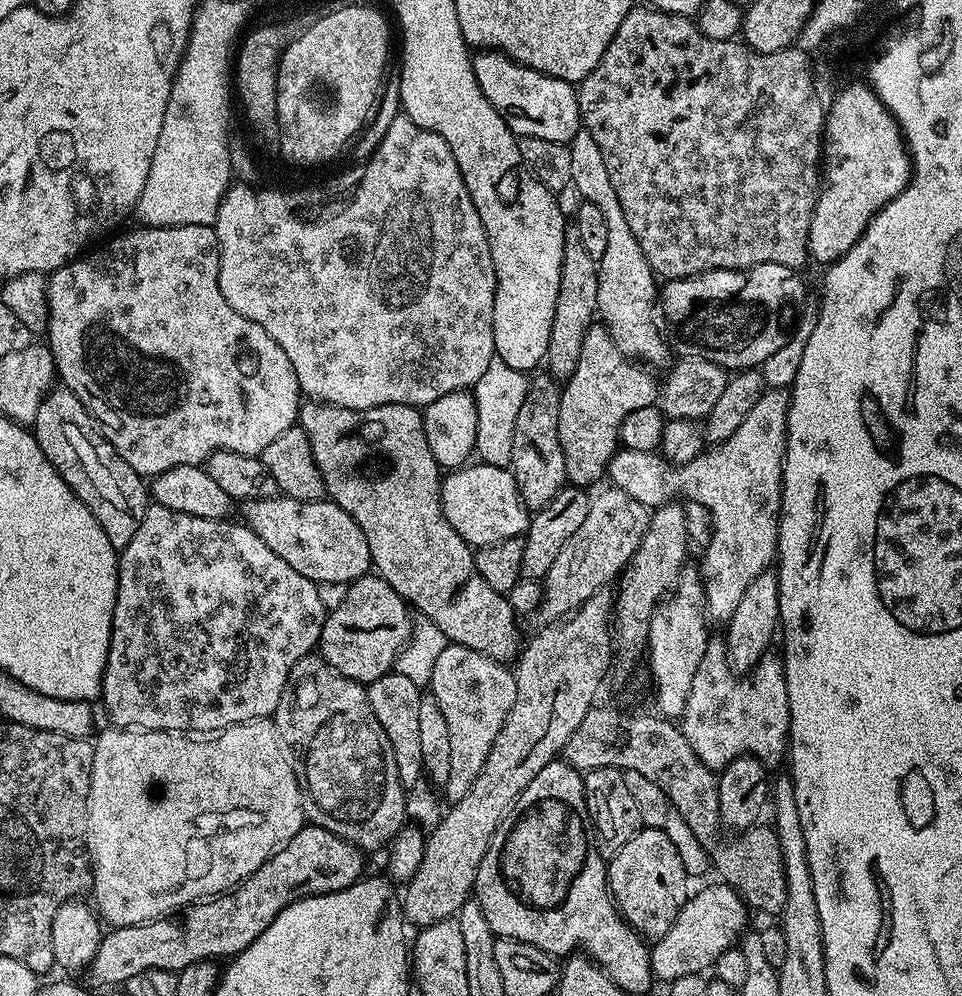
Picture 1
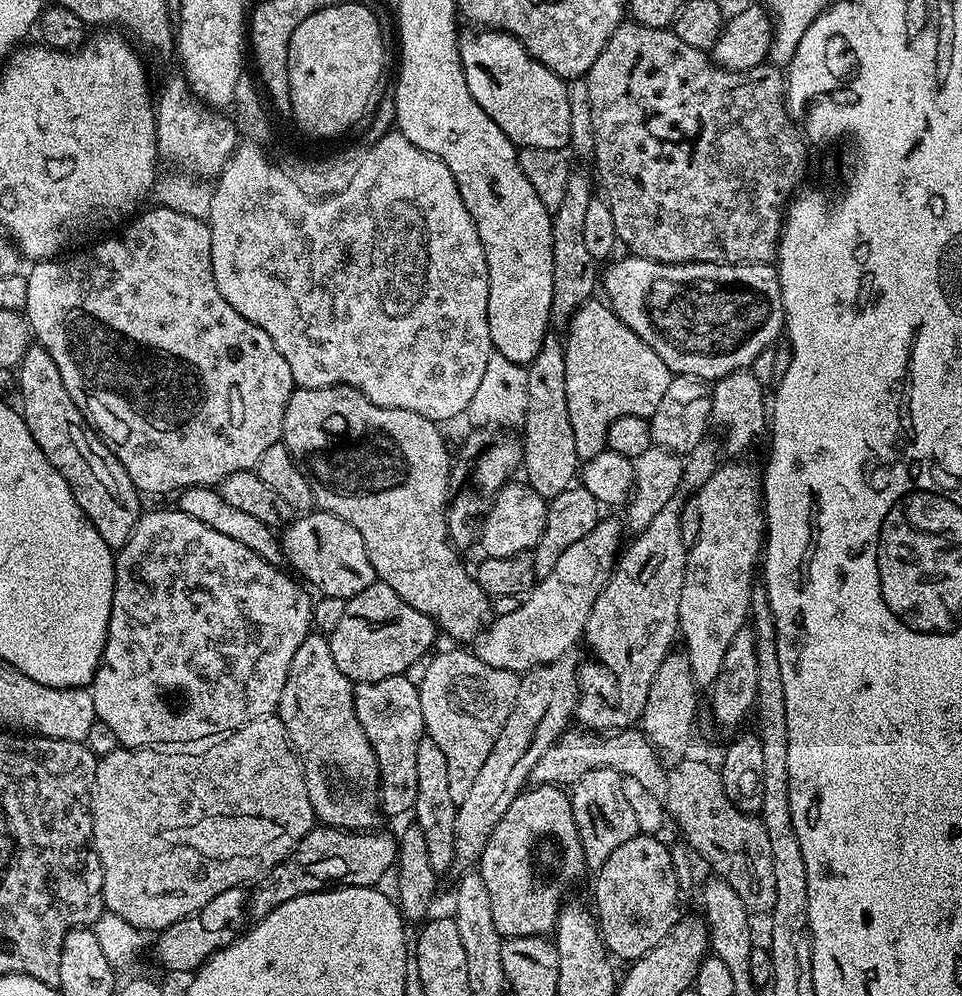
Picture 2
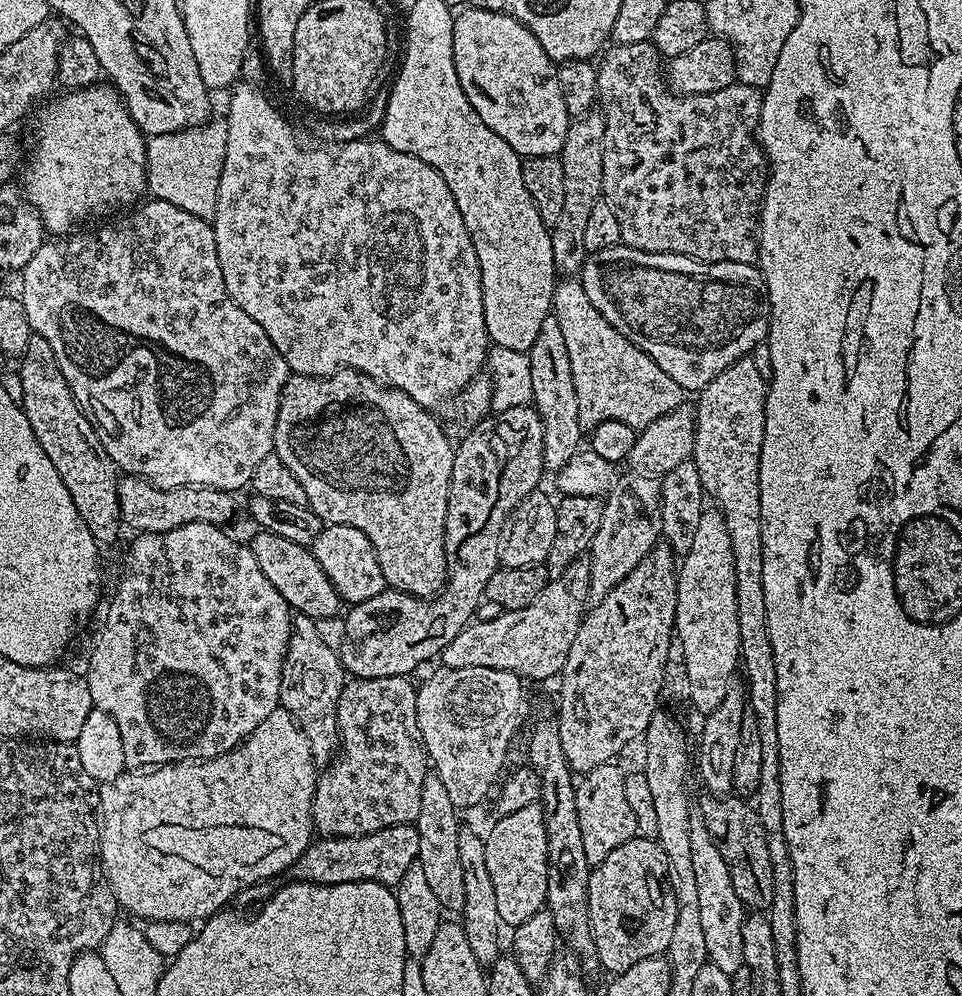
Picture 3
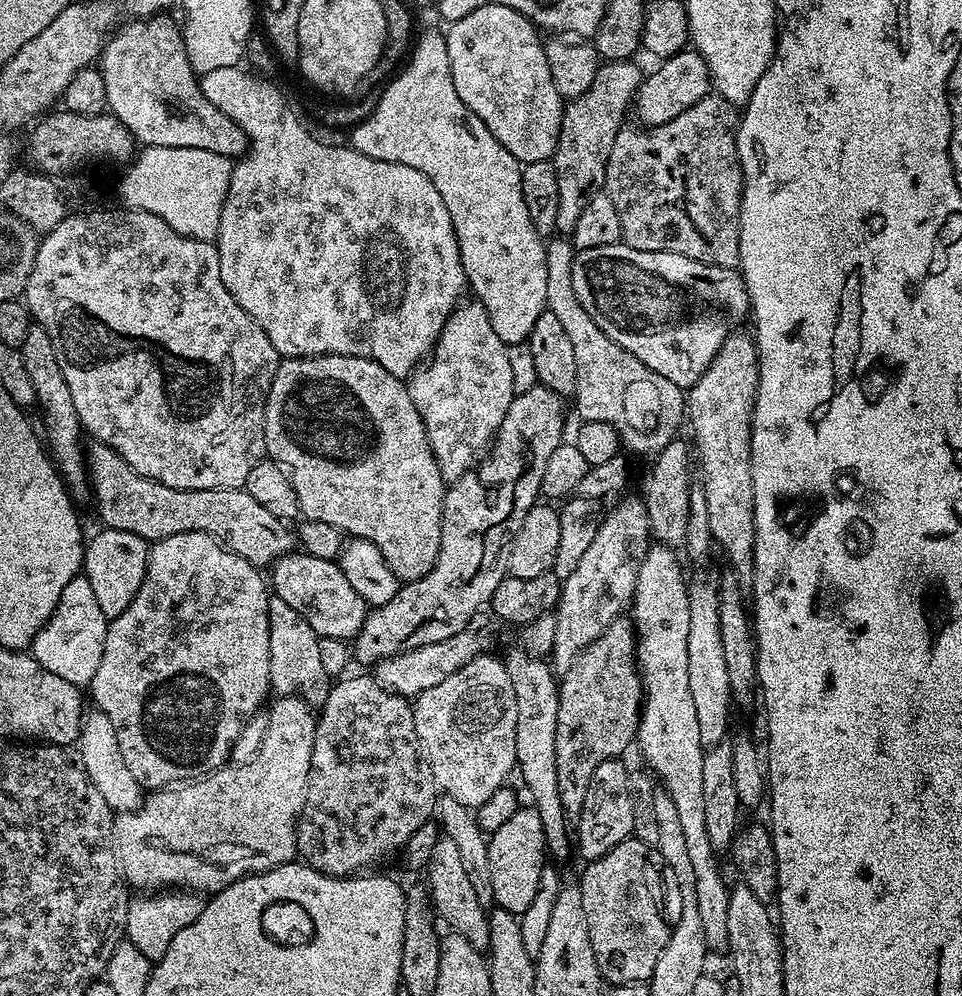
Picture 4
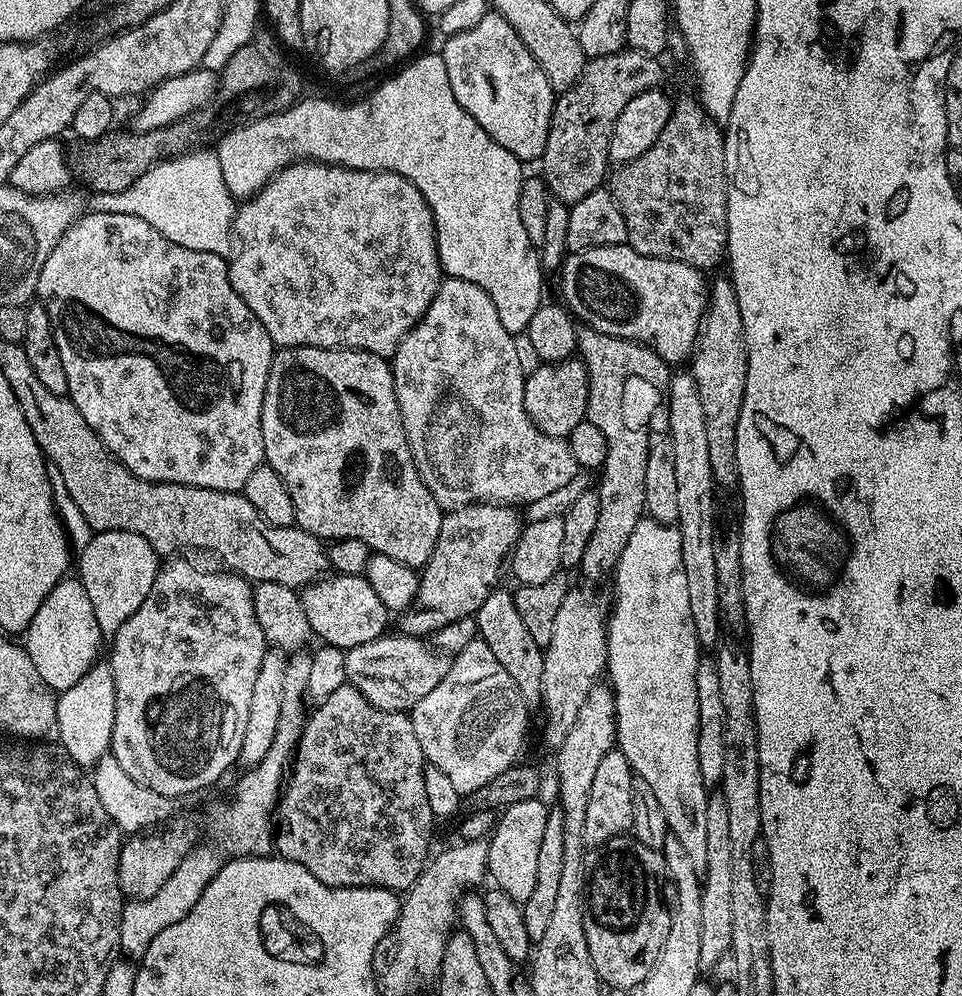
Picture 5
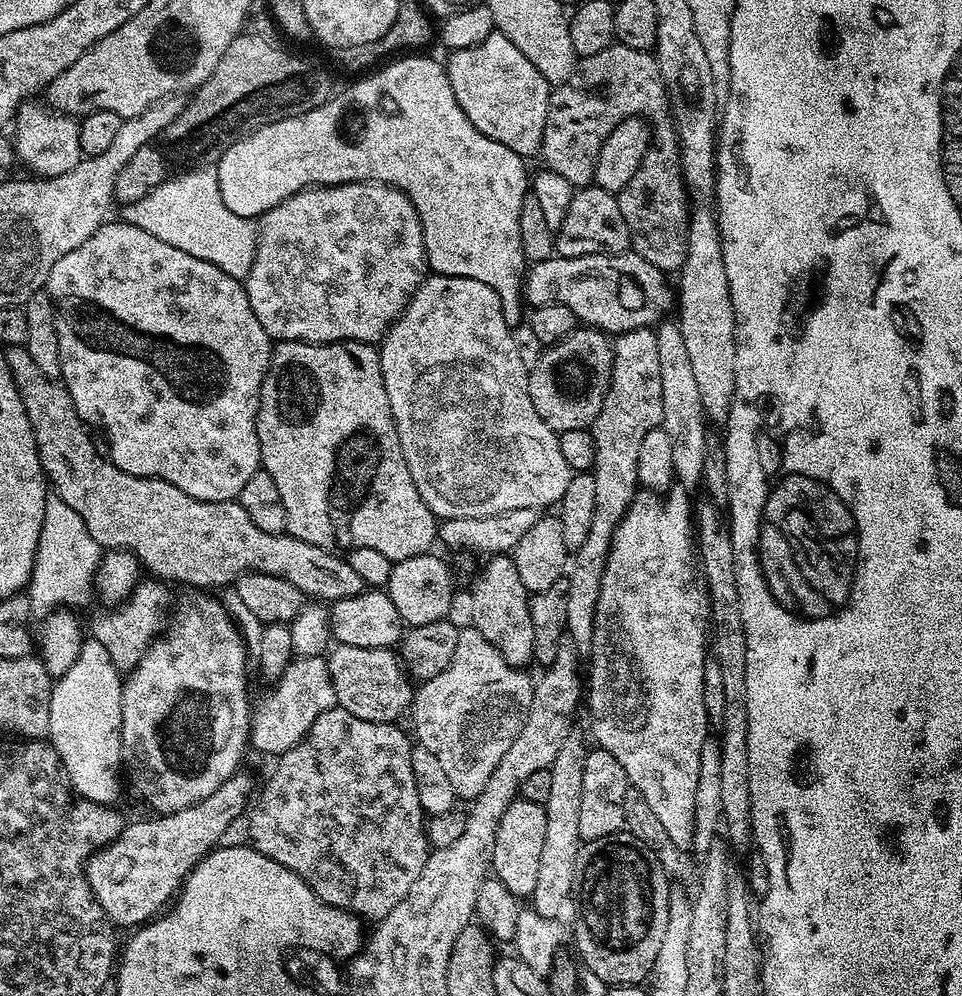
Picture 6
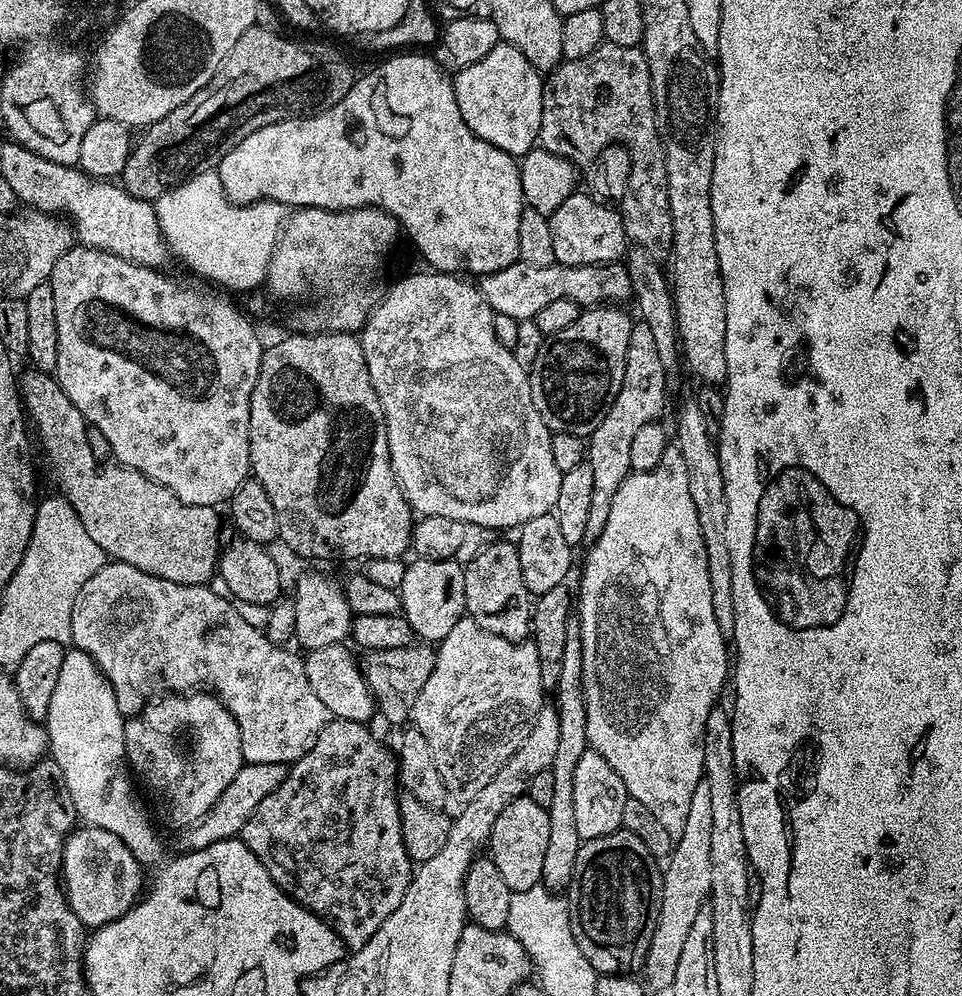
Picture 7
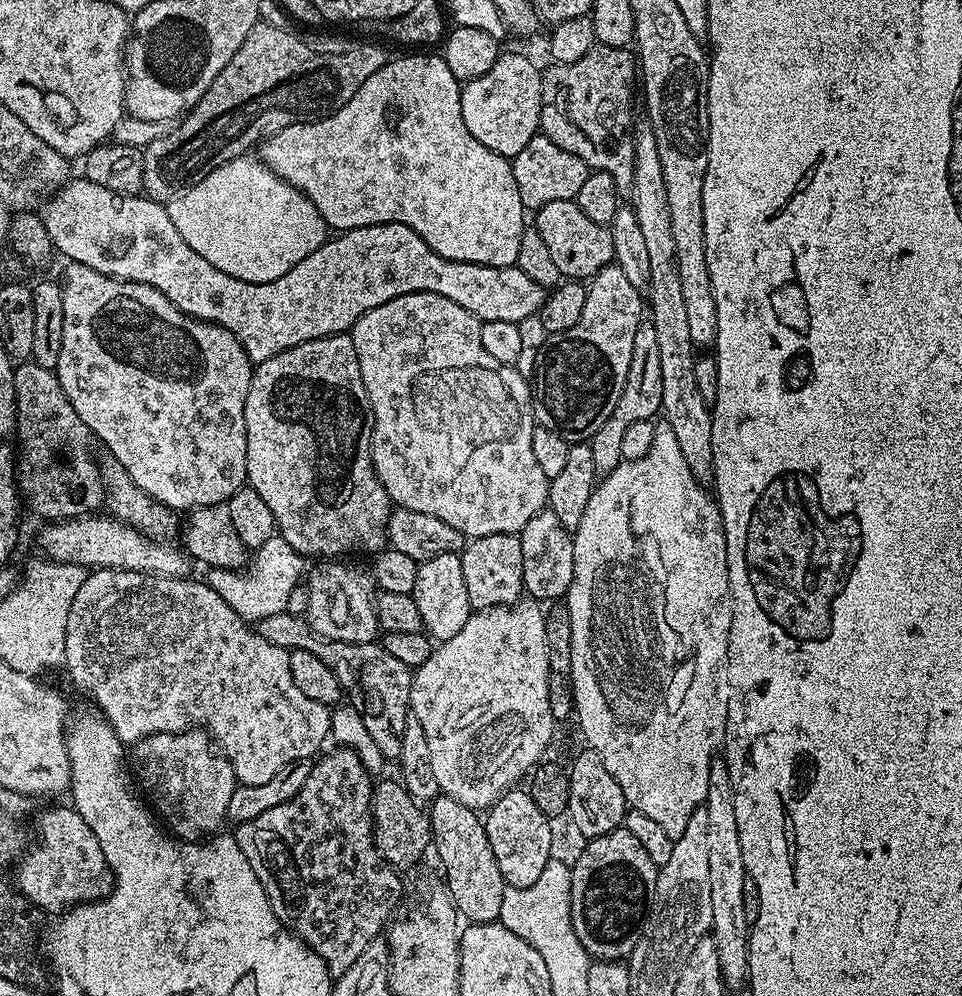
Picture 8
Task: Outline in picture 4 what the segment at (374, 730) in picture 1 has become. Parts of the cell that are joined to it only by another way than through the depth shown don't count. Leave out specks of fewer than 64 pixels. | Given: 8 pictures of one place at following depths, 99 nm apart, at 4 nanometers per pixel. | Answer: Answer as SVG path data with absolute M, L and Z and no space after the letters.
M275 594L268 598L268 617L270 618L270 682L271 691L276 696L301 696L301 698L313 706L319 706L326 702L330 677L326 669L322 667L322 661L318 654L318 642L320 637L287 602L282 602Z

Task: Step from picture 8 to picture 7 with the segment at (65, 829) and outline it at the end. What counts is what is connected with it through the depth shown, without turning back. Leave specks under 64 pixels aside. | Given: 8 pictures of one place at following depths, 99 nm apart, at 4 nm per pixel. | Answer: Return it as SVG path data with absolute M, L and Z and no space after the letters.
M80 826L68 835L60 867L62 887L70 910L78 914L85 929L95 930L114 922L136 905L146 888L146 872L144 876L140 868L141 861L110 830Z

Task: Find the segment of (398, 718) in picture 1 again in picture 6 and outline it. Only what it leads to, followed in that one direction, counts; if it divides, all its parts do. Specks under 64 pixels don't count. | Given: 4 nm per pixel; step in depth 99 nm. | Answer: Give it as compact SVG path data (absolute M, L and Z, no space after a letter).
M339 706L318 714L314 726L310 726L304 740L283 752L275 761L276 769L269 774L268 781L265 782L264 789L260 792L260 797L258 797L258 792L248 812L251 847L266 854L266 858L274 858L274 862L286 866L286 870L298 874L298 878L302 878L310 886L310 890L314 890L314 894L318 894L318 898L322 898L322 902L351 912L353 916L359 916L365 921L372 920L371 922L378 922L386 914L390 914L390 910L394 910L394 906L398 906L398 902L402 902L402 898L406 898L406 894L410 894L410 886L414 886L414 882L418 882L418 874L422 874L422 866L426 866L430 851L426 831L426 814L422 810L422 802L418 802L418 786L414 782L414 766L410 766L414 740L409 733L408 737L399 728L400 726L396 722L391 724L366 722L366 718L354 718L354 714L350 714L345 708Z

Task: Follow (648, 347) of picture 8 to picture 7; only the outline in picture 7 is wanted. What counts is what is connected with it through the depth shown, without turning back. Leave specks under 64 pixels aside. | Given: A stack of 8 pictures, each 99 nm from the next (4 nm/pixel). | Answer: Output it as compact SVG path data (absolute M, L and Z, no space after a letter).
M642 322L633 323L630 330L630 346L626 350L626 370L622 378L622 390L618 390L618 398L610 406L606 418L598 422L598 426L592 431L592 435L586 440L586 463L590 470L594 470L594 490L590 497L590 514L586 521L585 541L591 542L602 534L602 526L606 526L606 518L610 518L610 502L614 502L614 494L618 494L618 486L632 471L630 466L630 445L638 430L647 424L655 424L661 419L660 415L664 412L664 399L668 396L669 377L662 366L662 358L658 358L658 345L654 343L654 337L650 326Z

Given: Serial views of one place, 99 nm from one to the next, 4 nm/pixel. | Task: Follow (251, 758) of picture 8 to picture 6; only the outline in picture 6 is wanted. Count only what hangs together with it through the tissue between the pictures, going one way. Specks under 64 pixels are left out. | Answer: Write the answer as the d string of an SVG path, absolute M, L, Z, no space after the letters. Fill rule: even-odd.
M148 578L137 584L124 603L109 607L108 612L100 612L92 620L91 639L102 642L114 666L122 674L131 672L138 659L138 654L145 652L152 645L153 640L160 635L170 616L170 600L168 592L159 579ZM302 656L293 659L285 672L275 680L272 688L260 701L255 701L250 712L250 744L254 749L278 758L286 750L304 740L314 726L318 714L337 707L334 686L330 678L328 662L324 656Z

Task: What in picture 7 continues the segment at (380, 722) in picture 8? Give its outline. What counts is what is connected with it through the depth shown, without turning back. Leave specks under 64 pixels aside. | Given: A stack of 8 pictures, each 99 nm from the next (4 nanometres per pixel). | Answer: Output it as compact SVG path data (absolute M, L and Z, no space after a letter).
M413 642L410 646L398 650L365 651L363 656L364 680L368 684L368 689L372 691L379 715L384 715L392 724L403 725L412 715L414 698L418 698L418 690L426 686L426 678L430 678L430 670L434 670L436 648L424 642Z

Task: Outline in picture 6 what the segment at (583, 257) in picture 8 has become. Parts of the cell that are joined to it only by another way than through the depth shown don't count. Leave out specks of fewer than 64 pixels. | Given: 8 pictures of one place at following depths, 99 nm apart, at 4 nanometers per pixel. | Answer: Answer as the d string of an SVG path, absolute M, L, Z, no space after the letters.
M595 186L577 188L570 198L570 210L560 228L555 229L555 255L566 258L582 258L590 254L613 256L630 248L630 230L626 218L622 218L622 206L616 201L617 193L607 192Z

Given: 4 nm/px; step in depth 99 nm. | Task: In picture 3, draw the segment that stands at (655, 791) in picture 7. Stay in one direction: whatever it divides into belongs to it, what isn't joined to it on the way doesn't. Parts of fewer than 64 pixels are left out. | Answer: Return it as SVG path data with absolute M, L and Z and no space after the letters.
M699 811L690 814L690 854L694 861L694 882L698 886L698 915L702 918L702 931L706 937L708 963L720 967L732 977L739 967L744 966L742 954L742 922L746 915L743 902L734 894L734 882L730 870L722 859L710 830L706 830L704 817Z

